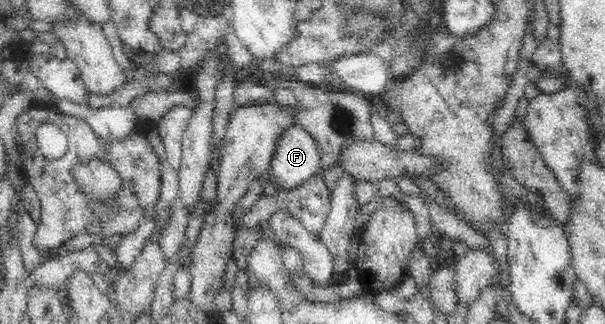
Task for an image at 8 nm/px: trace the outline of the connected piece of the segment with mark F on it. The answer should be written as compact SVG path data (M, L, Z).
M289 125L278 140L270 173L278 188L288 190L323 172L320 146L301 126Z

